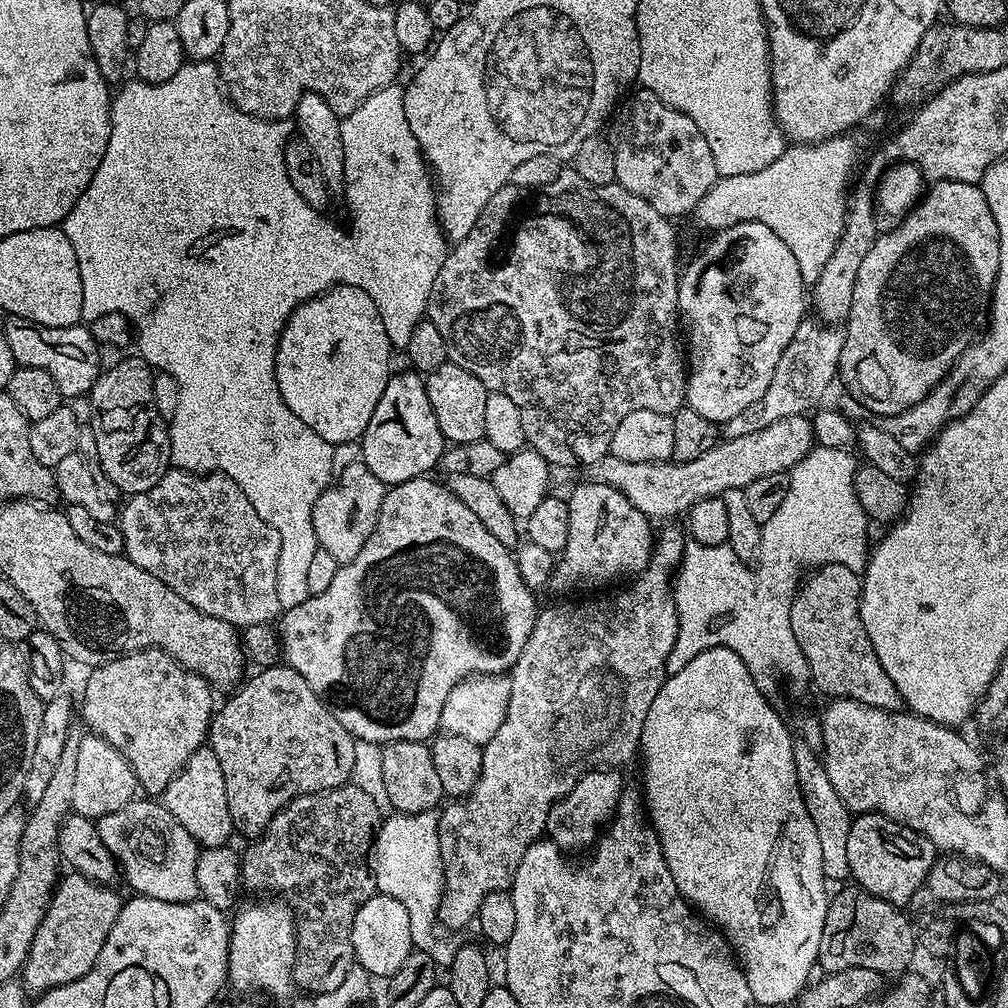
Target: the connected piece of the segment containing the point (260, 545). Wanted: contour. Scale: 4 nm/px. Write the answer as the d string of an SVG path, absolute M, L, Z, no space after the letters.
M169 467L168 473L150 490L137 496L128 496L128 505L118 512L118 523L124 539L123 555L134 561L142 570L154 574L174 594L186 598L190 606L202 614L222 618L238 630L272 624L281 615L278 602L278 550L280 539L264 520L264 512L242 494L238 482L221 472L187 472Z

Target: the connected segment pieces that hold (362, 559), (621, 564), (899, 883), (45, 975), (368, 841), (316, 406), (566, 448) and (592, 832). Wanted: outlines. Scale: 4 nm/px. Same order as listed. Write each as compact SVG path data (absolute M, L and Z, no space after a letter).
M419 476L410 482L391 485L385 491L382 510L378 510L378 522L366 538L366 546L358 550L358 555L350 562L341 564L338 574L334 574L330 586L322 590L322 594L308 596L302 606L283 609L278 620L278 631L282 645L282 656L287 667L298 670L306 682L310 682L310 690L328 705L328 709L346 726L348 733L356 740L365 740L371 744L385 745L403 740L431 741L440 728L442 706L446 703L446 694L454 690L463 680L470 676L498 676L507 673L518 662L518 654L522 654L522 646L530 638L534 630L534 622L538 615L533 589L522 582L520 571L516 565L515 555L482 522L473 511L460 502L447 483L432 480L428 476Z
M589 479L589 484L580 484L573 490L572 496L567 497L570 510L570 542L566 542L563 552L559 553L558 563L552 570L551 587L560 592L572 592L576 584L600 584L603 580L620 580L623 576L635 577L648 567L652 559L654 547L654 528L650 525L649 517L642 514L614 486L601 484L599 480Z
M862 812L853 819L850 838L846 838L846 851L855 887L865 888L870 894L897 906L904 906L916 891L919 893L923 889L924 879L930 874L938 855L938 850L925 836L877 812Z
M69 871L57 883L52 901L48 903L48 909L42 918L42 926L38 926L38 934L34 934L30 954L22 969L25 993L38 997L52 988L74 982L85 976L94 966L94 962L98 962L98 954L102 954L102 946L106 946L106 938L110 938L110 930L114 930L114 922L120 913L122 896L119 896L116 890L107 884L96 884L90 878L80 876L74 871Z
M349 782L341 788L326 790L325 792L315 792L314 794L306 794L305 796L294 798L282 811L274 814L270 826L266 826L266 830L262 835L255 842L249 843L252 845L248 849L243 849L240 862L243 887L247 891L249 888L250 891L256 892L252 894L274 894L270 892L277 892L280 895L277 897L291 909L292 916L296 920L296 961L292 967L292 982L297 989L301 988L299 989L301 993L315 994L335 990L346 979L346 974L350 974L350 970L356 964L354 942L352 941L354 914L358 914L362 902L369 900L376 892L376 882L373 869L370 867L369 856L374 848L376 829L380 827L381 823L382 814L378 810L378 806L374 806L374 798L370 798L370 794L366 794L366 790L362 790L358 785Z
M337 284L299 304L288 315L276 347L278 390L286 406L314 434L322 434L334 446L355 445L370 426L370 417L382 398L382 390L386 390L392 355L386 326L382 326L378 306L374 306L370 294L349 284Z
M575 170L561 171L560 177L553 184L541 188L519 188L518 200L510 208L504 224L502 214L506 206L512 204L512 183L509 182L482 210L474 230L466 238L455 241L444 257L442 270L434 278L434 290L428 299L427 319L438 326L438 331L447 342L455 363L461 364L474 378L487 386L489 392L506 394L522 414L522 430L527 447L542 454L549 465L561 464L564 468L576 468L579 464L595 466L610 453L610 442L618 422L634 410L654 410L658 414L672 416L678 409L685 407L688 395L688 374L686 360L682 355L682 340L676 337L676 324L681 323L678 290L680 289L681 265L676 265L676 232L672 229L673 221L658 214L650 202L630 194L630 190L621 184L594 186L586 182Z
M589 770L557 804L552 805L548 815L547 839L557 844L560 851L572 854L579 848L591 849L598 839L598 830L603 829L616 814L621 796L625 795L624 780L616 770Z

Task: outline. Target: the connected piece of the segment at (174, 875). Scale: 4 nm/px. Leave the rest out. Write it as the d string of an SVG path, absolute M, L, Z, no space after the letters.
M134 798L122 810L106 814L95 821L102 846L116 859L122 880L137 896L158 898L162 902L190 902L200 895L198 890L198 854L200 848L190 830L152 798Z

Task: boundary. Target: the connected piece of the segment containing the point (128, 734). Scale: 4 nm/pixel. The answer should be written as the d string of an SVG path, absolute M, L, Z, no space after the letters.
M142 648L139 652L127 652L125 656L114 658L105 664L97 664L91 669L92 672L88 676L88 681L84 684L84 720L89 724L91 731L95 735L101 736L106 742L110 742L112 746L117 748L126 759L128 765L132 768L132 772L136 776L137 785L141 789L144 788L149 797L159 797L166 790L168 783L173 780L178 773L186 766L186 762L190 758L190 754L194 754L194 750L205 747L206 741L210 736L212 727L212 718L214 715L214 704L212 708L213 689L208 681L202 679L198 674L191 672L189 668L184 668L170 654L166 654L161 648Z

